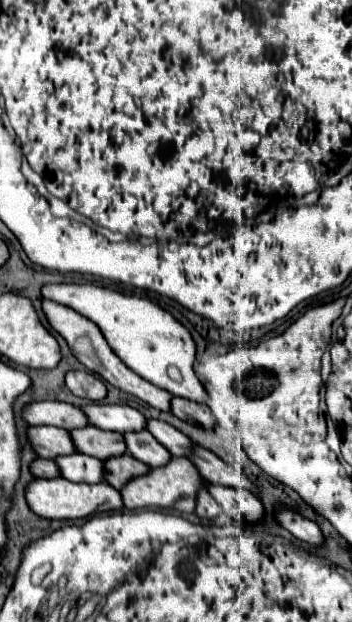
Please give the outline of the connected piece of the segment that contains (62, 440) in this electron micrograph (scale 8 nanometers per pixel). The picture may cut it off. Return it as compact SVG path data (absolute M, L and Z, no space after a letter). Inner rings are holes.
M31 427L29 441L39 457L55 459L59 455L77 453L71 433L59 427Z

